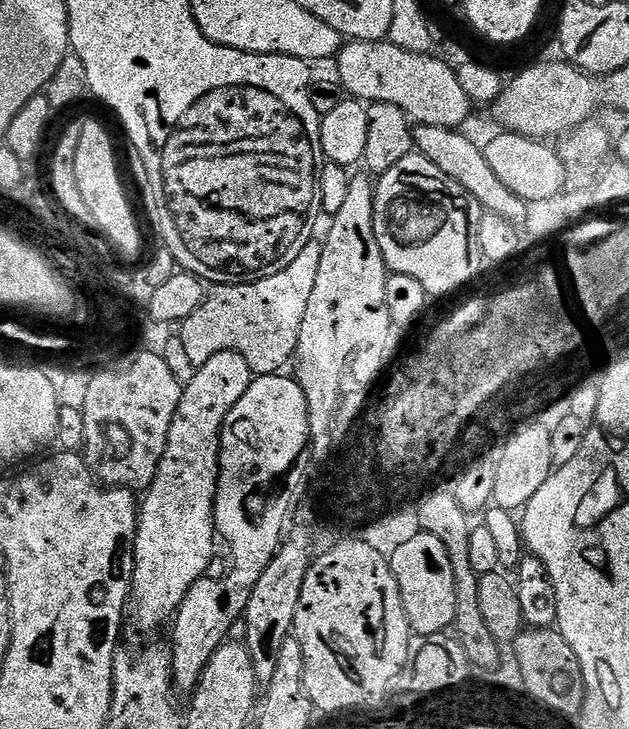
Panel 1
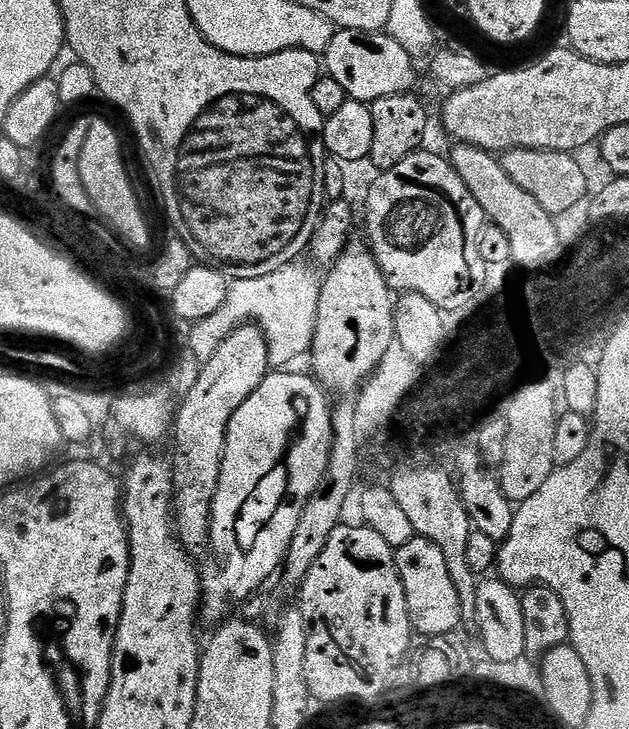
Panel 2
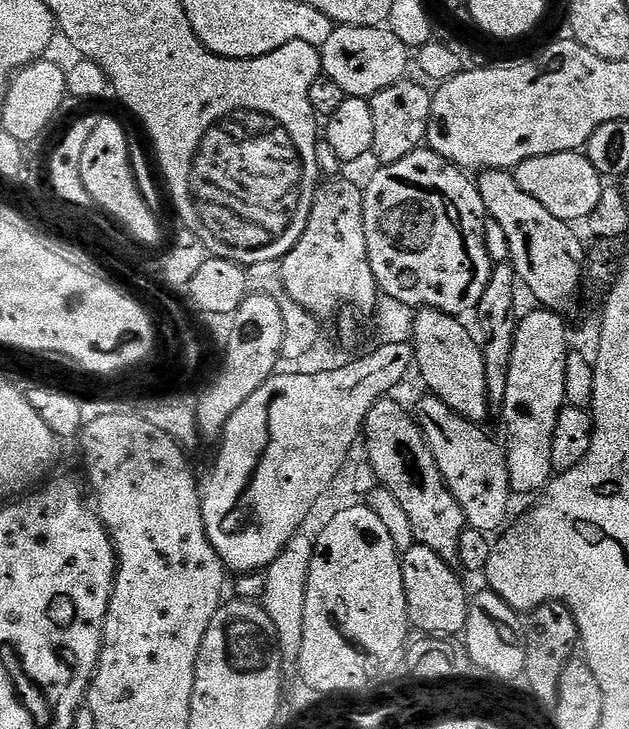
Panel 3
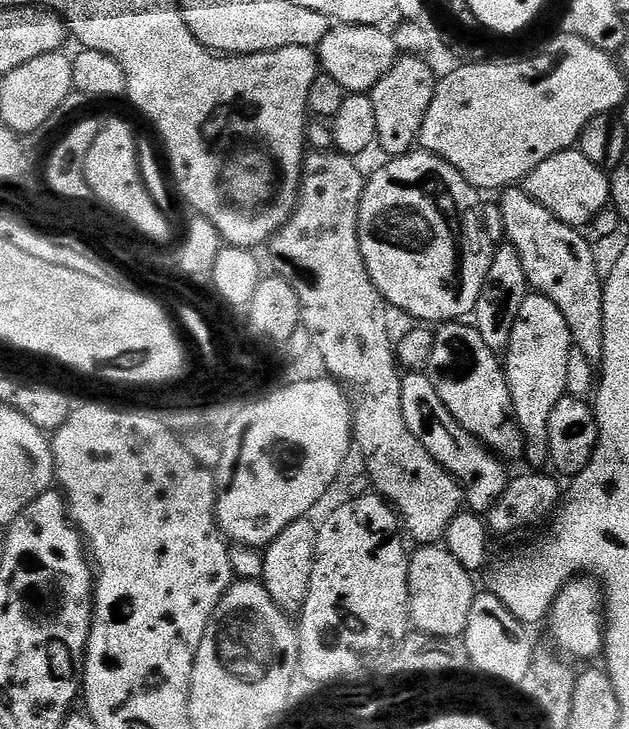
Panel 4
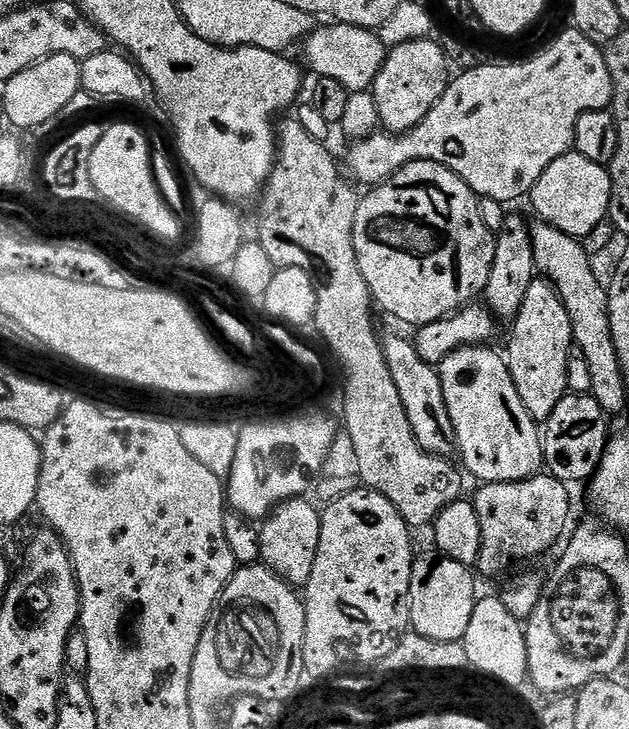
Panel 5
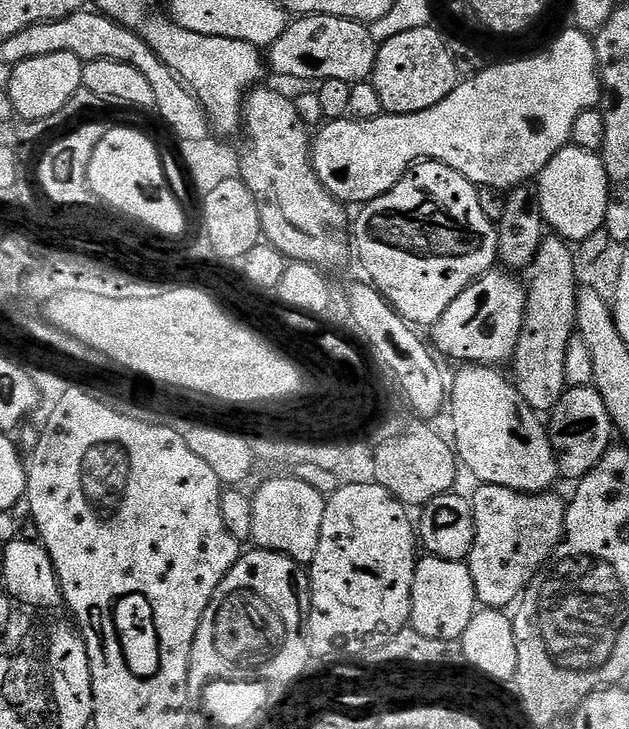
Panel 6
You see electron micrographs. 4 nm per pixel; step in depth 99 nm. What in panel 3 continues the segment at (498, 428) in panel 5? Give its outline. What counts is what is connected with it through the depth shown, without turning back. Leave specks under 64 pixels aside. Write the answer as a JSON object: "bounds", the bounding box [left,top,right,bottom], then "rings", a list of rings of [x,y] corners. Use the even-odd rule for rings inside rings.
{"bounds":[410,308,490,422],"rings":[[[422,308],[415,313],[416,321],[410,324],[410,340],[414,345],[414,364],[420,368],[420,376],[429,393],[438,397],[446,406],[450,406],[458,415],[467,420],[484,422],[490,414],[488,404],[486,366],[484,365],[484,349],[478,343],[477,337],[471,336],[460,325],[461,321],[454,316],[448,316],[445,312],[439,312],[433,308]]]}

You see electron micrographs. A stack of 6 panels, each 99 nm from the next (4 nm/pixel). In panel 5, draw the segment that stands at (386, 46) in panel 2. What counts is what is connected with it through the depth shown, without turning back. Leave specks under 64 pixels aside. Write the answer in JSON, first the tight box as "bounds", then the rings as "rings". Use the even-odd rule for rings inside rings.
{"bounds":[302,22,385,93],"rings":[[[335,22],[327,26],[329,28],[313,27],[312,33],[303,41],[302,49],[309,66],[316,71],[317,77],[334,78],[334,82],[342,82],[342,86],[346,86],[351,93],[369,91],[384,64],[385,44],[371,28]]]}

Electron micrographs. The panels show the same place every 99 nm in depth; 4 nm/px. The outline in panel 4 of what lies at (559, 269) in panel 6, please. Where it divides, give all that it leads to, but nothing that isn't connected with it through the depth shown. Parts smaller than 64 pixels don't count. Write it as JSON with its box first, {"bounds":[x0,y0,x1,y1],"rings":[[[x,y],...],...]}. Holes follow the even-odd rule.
{"bounds":[506,294,573,470],"rings":[[[539,294],[527,295],[518,311],[506,349],[506,375],[516,421],[526,441],[526,460],[536,470],[543,469],[540,467],[549,463],[547,426],[554,406],[568,390],[566,365],[570,362],[573,347],[572,335],[566,326],[566,318],[562,318],[562,310],[558,310],[550,298]]]}

